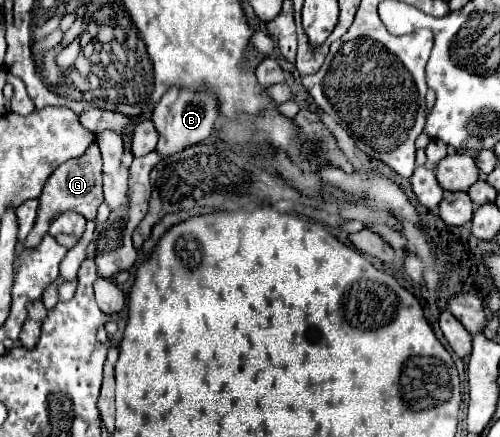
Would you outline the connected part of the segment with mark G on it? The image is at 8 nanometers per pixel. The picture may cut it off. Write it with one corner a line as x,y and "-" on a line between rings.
92,143
82,157
70,159
64,165
60,165
46,179
38,201
40,201
40,205
38,205
38,215
36,215
36,227
32,227
32,231
28,233
28,239
24,243
16,245
16,255
20,255
20,251
24,251
24,249
36,247
42,241
42,237
48,233
50,223
64,211
76,211
76,213
84,215
86,219
96,219
96,209
104,201
104,195
102,195
102,157
100,157
100,149
96,147
96,143

